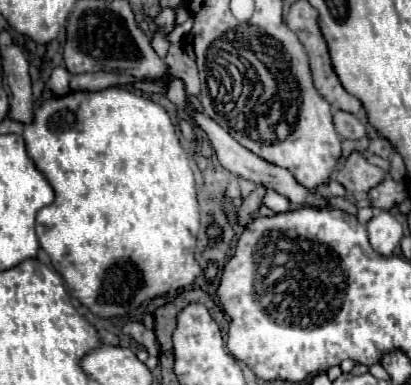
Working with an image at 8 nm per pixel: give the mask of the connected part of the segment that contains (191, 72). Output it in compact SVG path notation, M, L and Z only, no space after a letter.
M171 44L169 54L167 54L167 64L171 70L171 78L183 78L187 92L191 96L199 94L199 72L197 72L197 64L195 60L183 50L183 46L179 44Z

